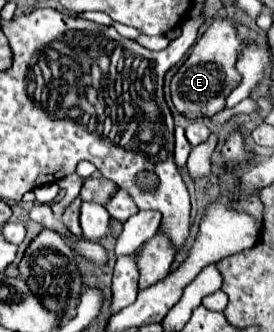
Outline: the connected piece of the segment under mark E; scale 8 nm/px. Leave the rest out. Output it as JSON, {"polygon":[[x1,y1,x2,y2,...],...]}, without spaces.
{"polygon":[[219,18,209,24,205,34,191,48,191,54,185,60,185,64,171,80,171,98,179,114,195,120,201,116,213,116,223,110,225,98,241,82,241,74,235,68,241,46,241,36,237,34,237,28,229,18]]}

